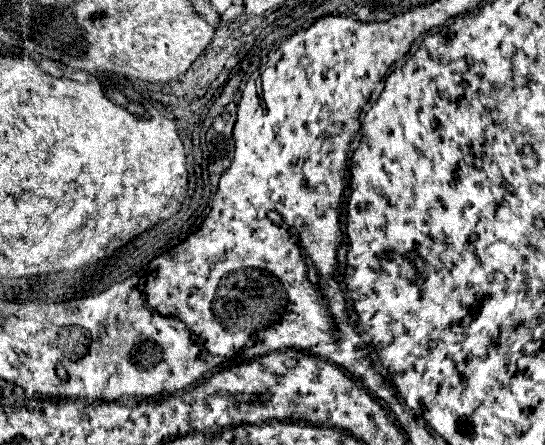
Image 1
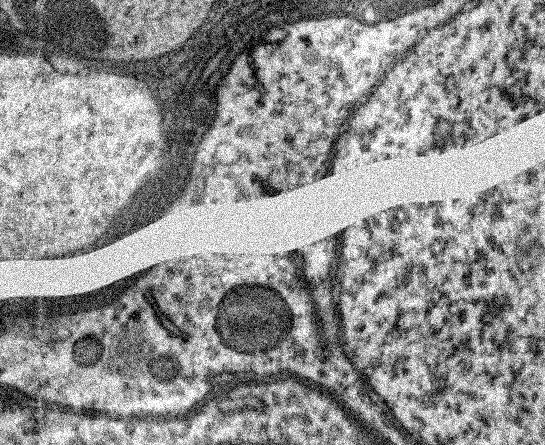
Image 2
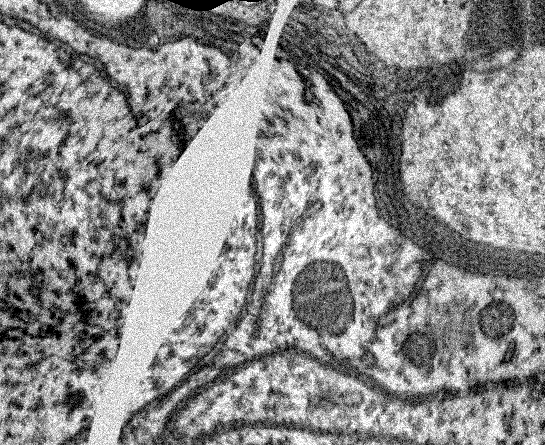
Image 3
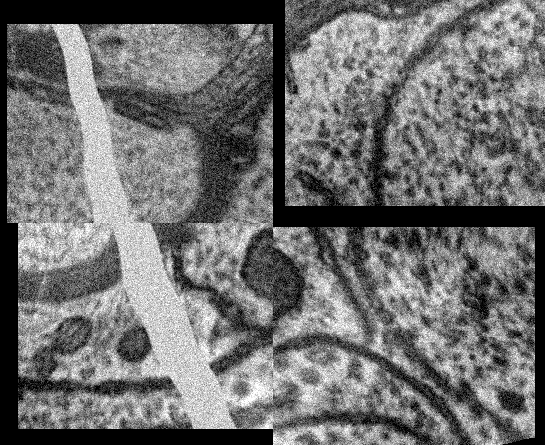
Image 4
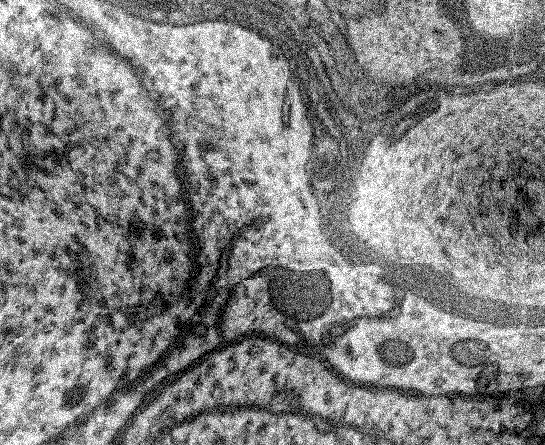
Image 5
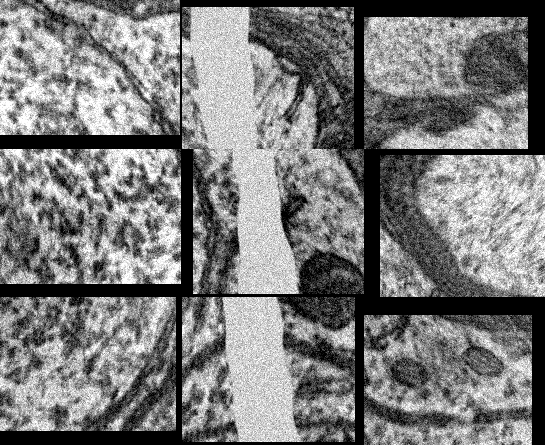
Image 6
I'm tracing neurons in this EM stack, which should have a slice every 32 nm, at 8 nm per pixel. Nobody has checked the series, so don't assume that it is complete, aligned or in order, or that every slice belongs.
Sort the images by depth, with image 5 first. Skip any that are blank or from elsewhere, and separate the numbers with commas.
5, 4, 1, 3, 6, 2

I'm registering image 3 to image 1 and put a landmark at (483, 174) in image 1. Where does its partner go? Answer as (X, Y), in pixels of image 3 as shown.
(16, 190)

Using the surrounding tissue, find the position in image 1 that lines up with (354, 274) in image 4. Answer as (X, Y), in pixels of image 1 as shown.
(338, 290)

